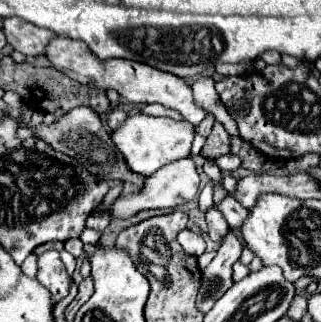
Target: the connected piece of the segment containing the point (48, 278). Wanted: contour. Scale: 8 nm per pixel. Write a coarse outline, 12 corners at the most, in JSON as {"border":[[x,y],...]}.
{"border":[[57,250],[39,256],[37,280],[57,304],[69,292],[69,276]]}

